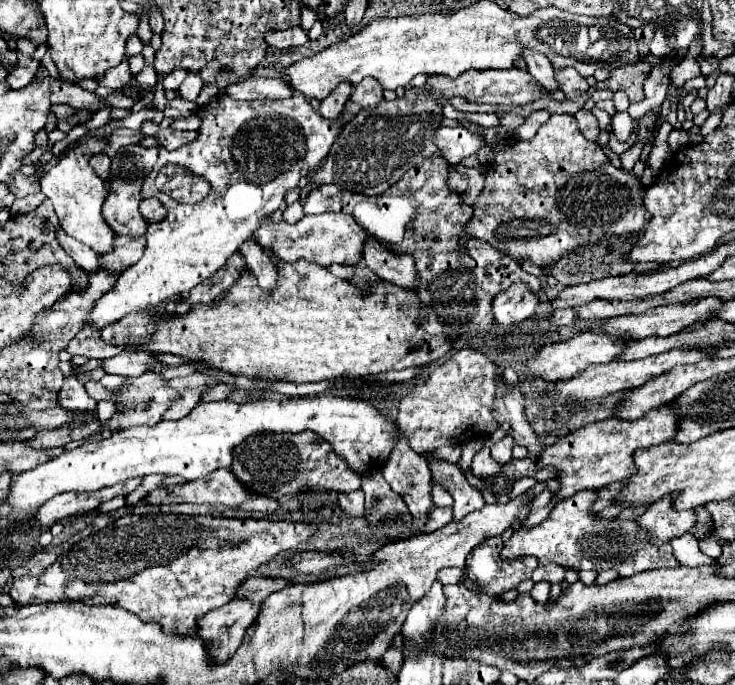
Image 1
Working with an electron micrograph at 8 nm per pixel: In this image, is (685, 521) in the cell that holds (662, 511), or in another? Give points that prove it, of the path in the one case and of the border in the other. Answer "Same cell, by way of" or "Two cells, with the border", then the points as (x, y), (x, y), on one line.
Same cell, by way of (673, 518)

